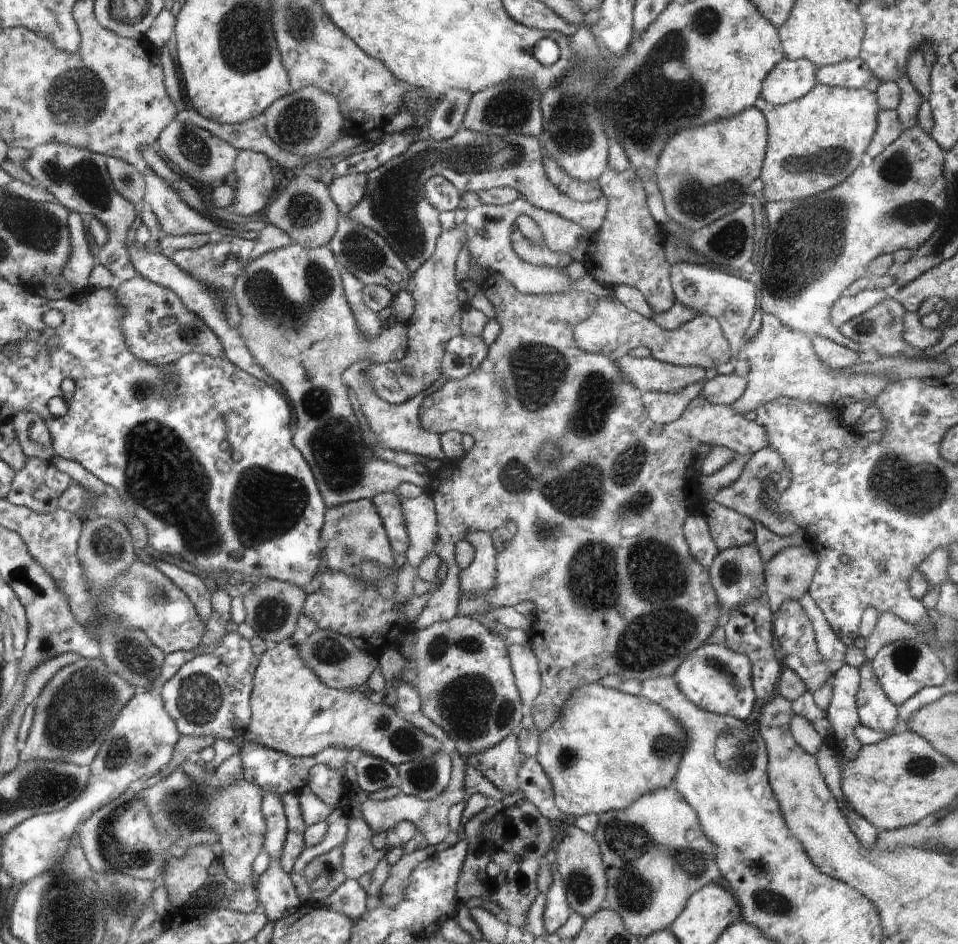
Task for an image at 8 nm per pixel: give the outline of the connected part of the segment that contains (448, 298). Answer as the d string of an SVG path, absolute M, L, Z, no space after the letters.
M462 226L444 232L433 257L412 273L408 280L405 291L413 296L416 305L414 315L408 322L407 356L403 361L371 363L364 372L370 386L388 403L404 403L439 384L443 346L459 332L454 326L454 313L465 307L459 300L461 284L456 282L456 262L466 240Z

